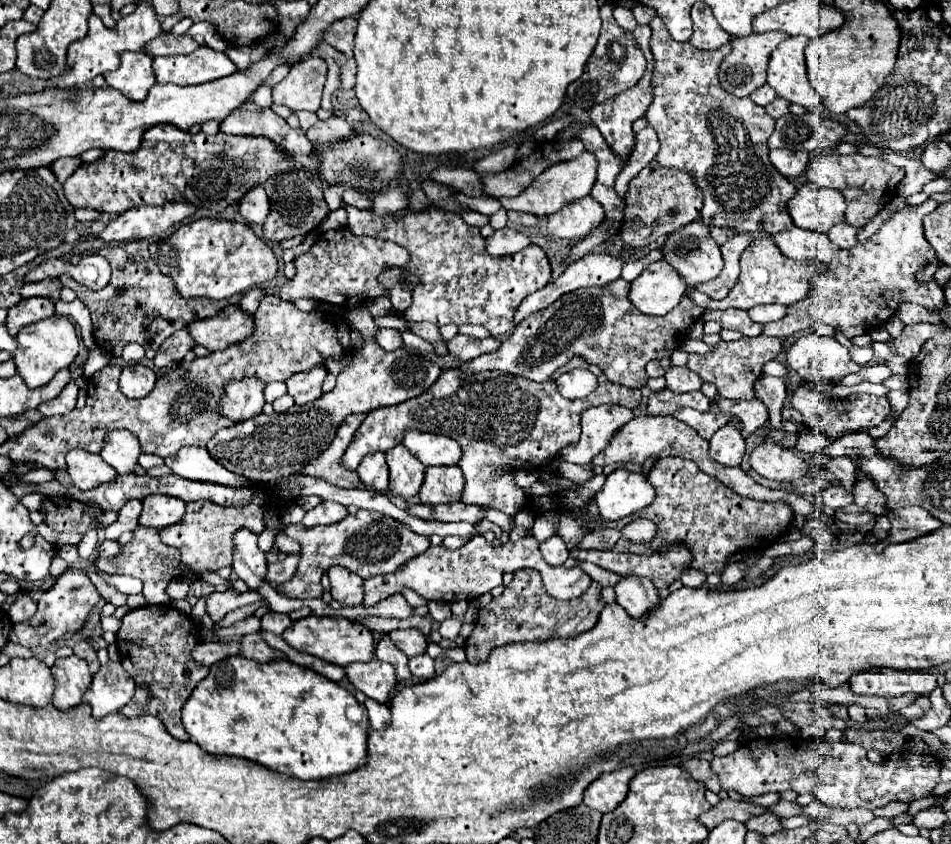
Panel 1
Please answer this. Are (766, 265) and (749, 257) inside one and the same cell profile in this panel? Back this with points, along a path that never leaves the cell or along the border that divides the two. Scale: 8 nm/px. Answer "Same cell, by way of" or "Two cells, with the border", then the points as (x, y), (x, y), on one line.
Same cell, by way of (758, 259)

